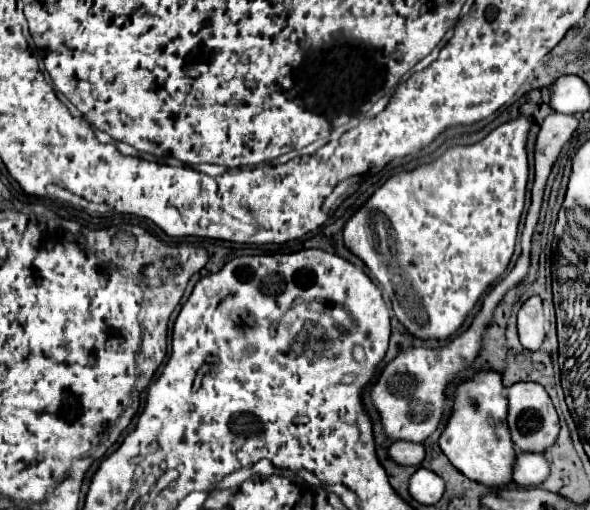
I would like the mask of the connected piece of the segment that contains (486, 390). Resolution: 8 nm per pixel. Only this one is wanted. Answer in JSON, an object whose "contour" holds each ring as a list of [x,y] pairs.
{"contour":[[[495,370],[487,372],[477,372],[473,378],[463,380],[455,392],[453,392],[453,410],[449,414],[447,426],[439,436],[439,448],[443,454],[449,458],[449,462],[463,472],[467,478],[481,482],[485,486],[507,486],[509,480],[509,468],[513,468],[513,440],[509,436],[507,428],[507,398],[503,396],[503,384],[501,384],[501,374]]]}

